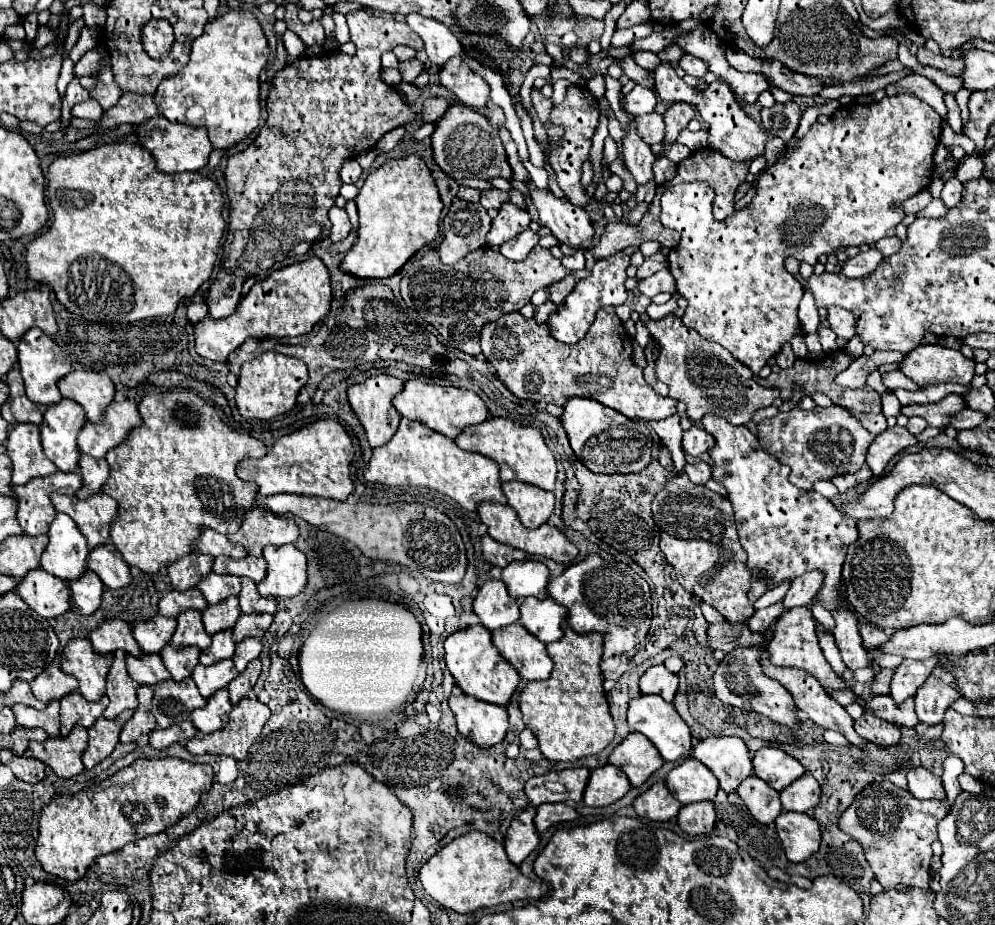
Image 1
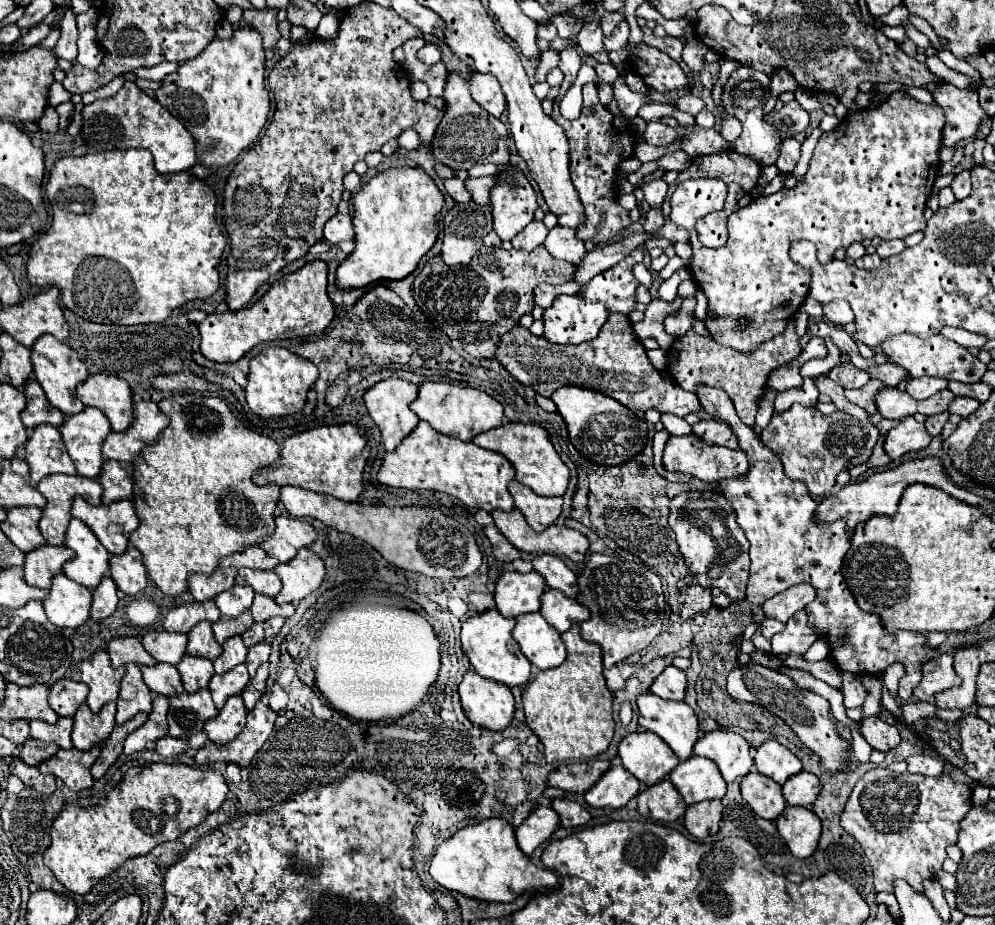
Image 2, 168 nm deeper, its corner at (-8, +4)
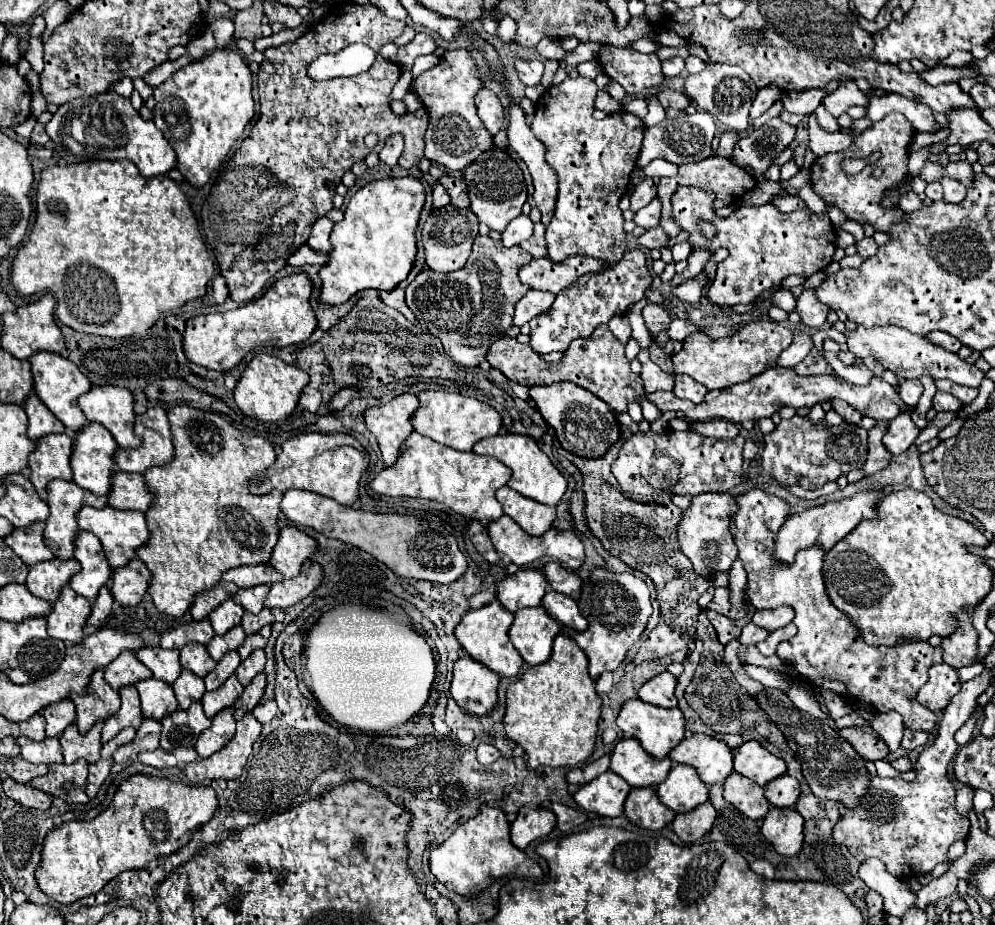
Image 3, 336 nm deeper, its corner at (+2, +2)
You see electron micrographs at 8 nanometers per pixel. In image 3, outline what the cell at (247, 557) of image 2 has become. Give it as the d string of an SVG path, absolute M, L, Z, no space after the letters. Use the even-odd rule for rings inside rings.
M259 563L259 565L241 565L235 569L229 569L223 573L223 581L233 581L239 589L249 589L255 585L271 585L275 581L281 581L283 575L275 571L269 563Z

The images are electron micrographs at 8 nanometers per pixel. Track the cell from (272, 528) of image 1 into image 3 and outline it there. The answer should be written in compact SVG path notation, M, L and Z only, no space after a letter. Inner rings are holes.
M285 525L279 531L277 545L273 547L269 563L283 573L283 577L295 577L305 559L317 551L317 541L293 525Z

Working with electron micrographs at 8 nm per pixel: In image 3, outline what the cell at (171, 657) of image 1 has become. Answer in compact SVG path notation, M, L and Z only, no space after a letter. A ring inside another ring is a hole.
M183 669L181 675L173 683L173 691L179 701L179 709L189 709L189 705L193 701L201 701L203 693L205 693L205 683L199 675Z

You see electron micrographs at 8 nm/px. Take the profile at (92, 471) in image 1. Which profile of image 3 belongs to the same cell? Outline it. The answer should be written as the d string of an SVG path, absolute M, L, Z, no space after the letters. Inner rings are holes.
M117 471L111 477L111 491L107 495L107 505L113 509L135 509L147 511L153 497L145 487L145 481L137 473Z

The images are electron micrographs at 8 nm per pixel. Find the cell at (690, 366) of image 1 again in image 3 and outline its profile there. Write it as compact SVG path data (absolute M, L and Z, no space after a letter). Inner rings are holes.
M773 319L753 321L741 327L735 335L725 339L711 339L703 333L689 335L687 339L683 339L681 351L675 353L671 361L675 367L675 375L689 375L695 381L703 383L707 389L723 389L749 381L751 377L773 367L781 351L785 351L791 345L791 341L793 331L787 325L781 325L779 321Z

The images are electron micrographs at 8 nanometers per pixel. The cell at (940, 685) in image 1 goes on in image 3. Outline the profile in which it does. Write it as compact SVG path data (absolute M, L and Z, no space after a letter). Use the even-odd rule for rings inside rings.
M959 613L957 631L943 639L943 661L953 669L961 669L979 661L979 645L977 631L971 625L971 617L967 613Z

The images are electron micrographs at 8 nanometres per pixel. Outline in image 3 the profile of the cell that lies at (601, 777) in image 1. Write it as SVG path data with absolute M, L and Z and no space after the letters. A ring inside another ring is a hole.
M613 771L599 775L595 781L581 785L573 795L577 805L585 811L603 815L603 817L619 817L623 815L623 803L631 785Z

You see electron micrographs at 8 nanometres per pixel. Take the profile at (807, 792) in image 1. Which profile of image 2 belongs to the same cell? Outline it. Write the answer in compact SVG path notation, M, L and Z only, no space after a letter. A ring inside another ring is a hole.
M801 771L799 775L789 777L787 783L783 785L783 797L787 805L809 807L817 799L819 791L821 791L821 781L807 771Z

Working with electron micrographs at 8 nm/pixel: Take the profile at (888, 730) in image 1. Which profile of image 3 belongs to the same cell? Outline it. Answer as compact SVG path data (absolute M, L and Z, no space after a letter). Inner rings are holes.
M861 725L861 727L847 727L847 729L841 729L839 735L849 741L855 751L863 757L863 759L869 759L869 761L877 761L877 759L883 759L887 757L889 753L889 747L885 745L885 741L875 733L875 729L871 725Z

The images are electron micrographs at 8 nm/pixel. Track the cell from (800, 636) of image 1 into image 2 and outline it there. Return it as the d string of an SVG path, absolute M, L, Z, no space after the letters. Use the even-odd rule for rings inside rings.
M799 611L787 621L785 629L771 637L773 653L795 653L803 655L819 639L817 631L807 625L807 613Z

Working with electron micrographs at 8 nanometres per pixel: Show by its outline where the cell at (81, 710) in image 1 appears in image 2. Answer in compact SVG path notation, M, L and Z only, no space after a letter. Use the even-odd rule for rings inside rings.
M83 703L73 717L73 747L77 751L89 751L93 747L103 747L107 737L115 727L115 703L109 703L101 709L101 715L93 715L91 709Z

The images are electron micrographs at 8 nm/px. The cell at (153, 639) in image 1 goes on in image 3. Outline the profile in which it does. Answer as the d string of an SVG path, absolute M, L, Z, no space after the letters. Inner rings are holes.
M145 647L145 649L137 649L135 657L151 669L153 677L157 677L165 683L173 683L181 673L177 649L167 651L167 649L161 649L161 647Z

